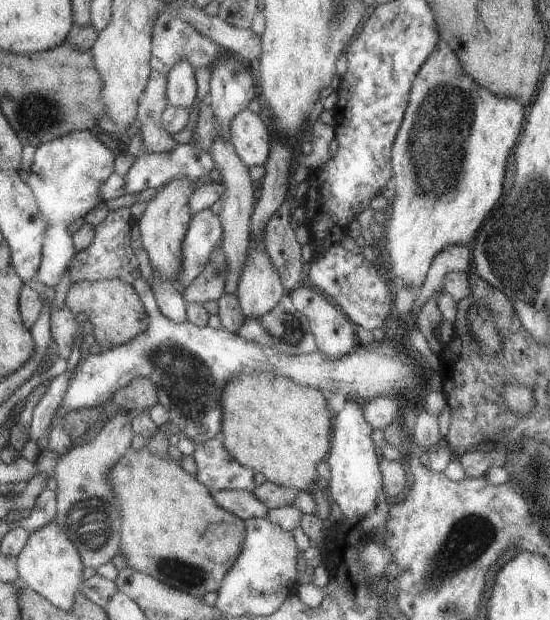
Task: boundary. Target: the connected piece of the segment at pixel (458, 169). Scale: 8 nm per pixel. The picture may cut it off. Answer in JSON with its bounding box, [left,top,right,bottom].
[383,38,524,297]

